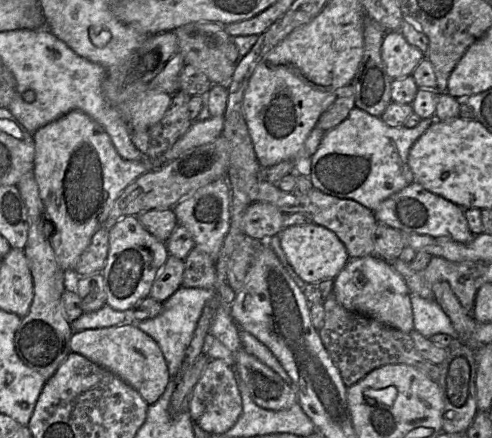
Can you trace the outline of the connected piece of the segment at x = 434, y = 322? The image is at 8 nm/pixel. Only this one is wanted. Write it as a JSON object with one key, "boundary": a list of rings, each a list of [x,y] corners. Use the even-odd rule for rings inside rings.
{"boundary":[[[411,294],[414,329],[424,337],[443,333],[459,340],[450,318],[435,299],[425,299]]]}

